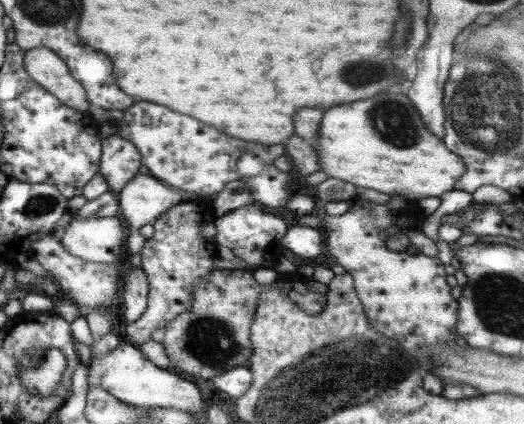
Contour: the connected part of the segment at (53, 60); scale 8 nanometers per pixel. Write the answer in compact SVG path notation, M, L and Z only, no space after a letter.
M46 47L24 51L23 67L28 76L75 112L88 110L89 102L80 82L76 82L64 61Z

